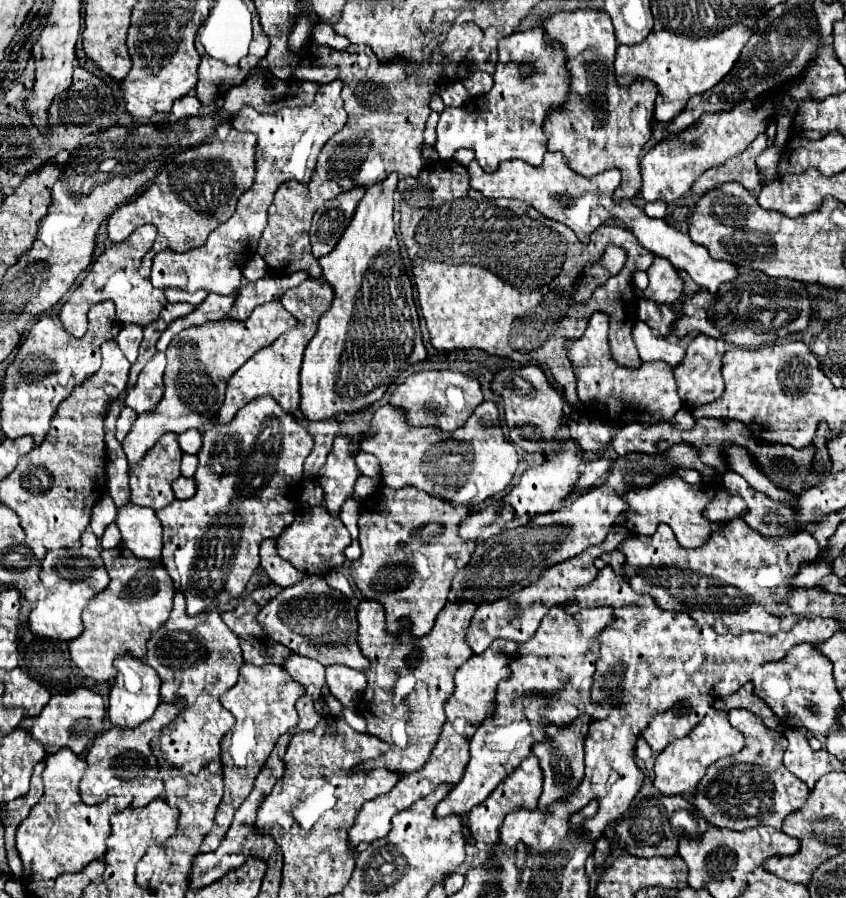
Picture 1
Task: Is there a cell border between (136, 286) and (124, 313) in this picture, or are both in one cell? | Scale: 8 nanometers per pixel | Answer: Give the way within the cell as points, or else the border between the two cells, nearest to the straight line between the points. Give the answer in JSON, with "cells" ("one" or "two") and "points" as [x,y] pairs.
{"cells":"one","points":[[128,299]]}

